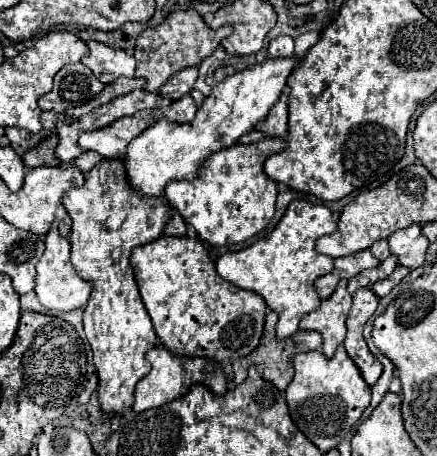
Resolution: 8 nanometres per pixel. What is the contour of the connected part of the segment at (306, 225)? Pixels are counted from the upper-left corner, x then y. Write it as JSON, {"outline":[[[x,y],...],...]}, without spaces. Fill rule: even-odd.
{"outline":[[[293,200],[271,234],[239,252],[223,254],[217,260],[217,274],[223,280],[233,282],[235,286],[253,290],[263,296],[267,306],[279,314],[277,338],[287,338],[297,332],[301,316],[311,310],[317,310],[321,304],[313,282],[333,270],[333,258],[317,254],[315,242],[325,234],[333,234],[335,230],[337,222],[327,206]]]}

